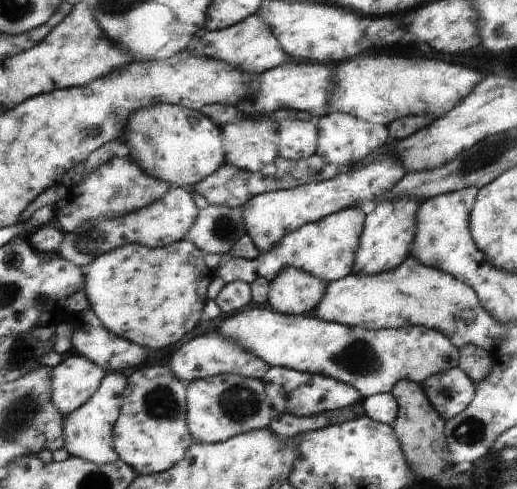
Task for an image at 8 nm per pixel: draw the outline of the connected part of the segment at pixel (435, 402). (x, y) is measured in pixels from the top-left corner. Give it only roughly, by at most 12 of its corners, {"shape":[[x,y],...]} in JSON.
{"shape":[[457,367],[423,388],[448,422],[472,403],[473,382]]}

